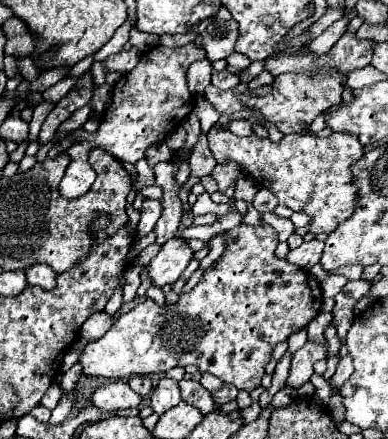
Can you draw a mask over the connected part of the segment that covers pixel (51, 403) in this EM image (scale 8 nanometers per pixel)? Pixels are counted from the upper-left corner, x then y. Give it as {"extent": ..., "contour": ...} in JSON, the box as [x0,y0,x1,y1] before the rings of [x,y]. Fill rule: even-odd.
{"extent":[40,383,62,410],"contour":[[[53,383],[40,401],[40,405],[53,410],[61,398],[62,390],[57,383]]]}

